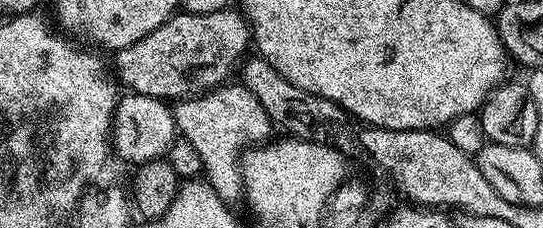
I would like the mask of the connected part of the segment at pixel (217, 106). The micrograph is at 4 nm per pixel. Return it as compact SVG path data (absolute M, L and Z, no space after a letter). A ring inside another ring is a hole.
M242 83L232 84L217 85L199 95L177 100L174 105L179 136L185 137L198 150L203 176L226 203L232 203L242 193L238 162L241 155L249 147L267 142L274 132L273 123L266 115L262 103L258 103L258 99L254 99L254 95L250 95Z

